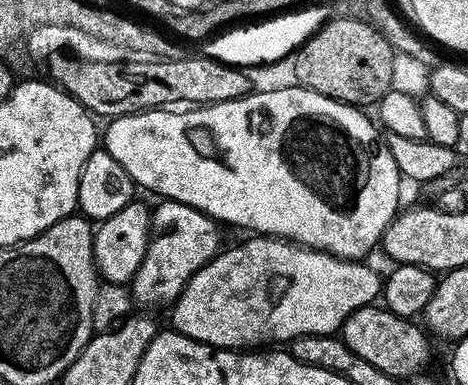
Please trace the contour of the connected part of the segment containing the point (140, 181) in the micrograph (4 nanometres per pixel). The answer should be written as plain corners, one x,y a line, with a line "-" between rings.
273,89
270,93
250,92
249,96
237,101
226,101
223,105
197,107
192,111
150,111
133,113
130,117
119,117
108,122
109,130
104,130
104,148
119,162
132,179
134,186
150,189
158,193
158,198
178,201
192,209
207,214
222,226
238,225
241,229
250,229
250,234
264,235
284,239
290,243
300,243
306,249
316,249
339,257
342,261
360,262
373,248
385,240
385,232
393,226
394,219
402,212
401,184
403,178
395,159
384,140
377,138
378,126
364,117
360,108
345,105
342,101
332,101
310,89

